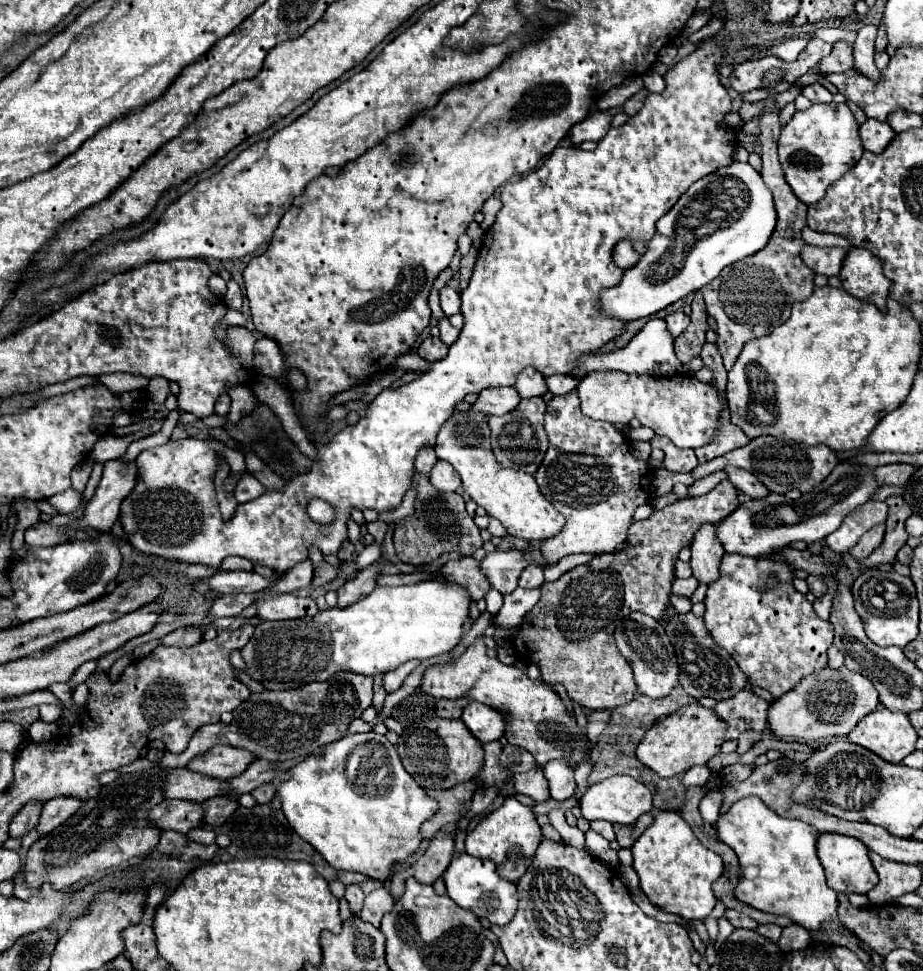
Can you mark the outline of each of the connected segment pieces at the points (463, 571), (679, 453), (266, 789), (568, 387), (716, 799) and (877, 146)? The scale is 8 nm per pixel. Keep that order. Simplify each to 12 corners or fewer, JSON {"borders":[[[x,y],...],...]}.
{"borders":[[[473,557],[441,567],[449,581],[467,587],[473,601],[491,585]],[[653,437],[665,451],[663,467],[689,473],[697,467],[693,449],[679,449],[667,437]],[[263,785],[251,791],[259,803],[271,803],[275,797],[273,785]],[[551,375],[547,385],[553,395],[573,391],[579,381],[571,375]],[[709,791],[699,805],[701,817],[715,825],[723,793]],[[867,119],[859,127],[865,151],[881,153],[895,131]]]}

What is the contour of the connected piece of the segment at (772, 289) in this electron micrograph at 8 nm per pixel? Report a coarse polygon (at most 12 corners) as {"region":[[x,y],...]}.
{"region":[[765,111],[761,177],[777,227],[763,251],[699,289],[727,371],[815,289],[799,257],[807,205],[777,159]]}

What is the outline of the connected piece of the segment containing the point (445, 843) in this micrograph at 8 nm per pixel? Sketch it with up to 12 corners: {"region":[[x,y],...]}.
{"region":[[437,833],[409,869],[391,877],[393,899],[409,877],[433,885],[449,867],[453,837]]}

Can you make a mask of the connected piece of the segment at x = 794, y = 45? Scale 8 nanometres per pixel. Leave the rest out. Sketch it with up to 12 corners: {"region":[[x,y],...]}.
{"region":[[789,39],[747,61],[773,55],[792,62],[803,51],[809,39]]}

